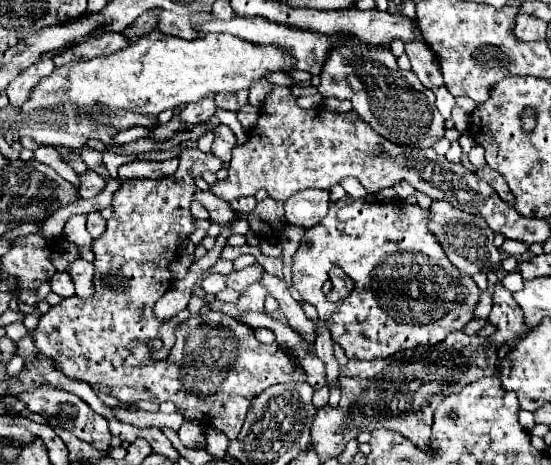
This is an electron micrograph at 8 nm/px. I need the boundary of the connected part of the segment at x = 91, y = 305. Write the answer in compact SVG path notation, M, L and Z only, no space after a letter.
M185 150L179 156L179 168L167 176L157 180L121 180L121 186L113 194L113 216L107 220L105 232L93 240L91 250L95 254L93 266L93 284L95 294L89 300L81 300L79 296L71 296L57 306L53 306L47 314L41 316L39 326L31 334L33 344L37 348L37 358L51 358L63 374L69 378L87 382L95 392L109 394L119 402L131 404L139 400L151 402L175 402L187 420L197 420L203 426L217 428L229 440L235 440L241 432L245 414L251 406L251 400L273 384L287 382L305 382L307 374L301 366L295 364L291 356L277 344L261 344L249 326L240 323L223 312L209 312L199 316L199 320L187 320L179 326L179 340L167 360L153 360L147 340L159 336L159 320L153 316L153 304L161 298L173 284L169 264L177 258L179 246L191 232L195 232L193 216L191 216L191 198L197 190L195 178L203 172L219 172L223 168L221 160L213 154L203 154L201 150Z

